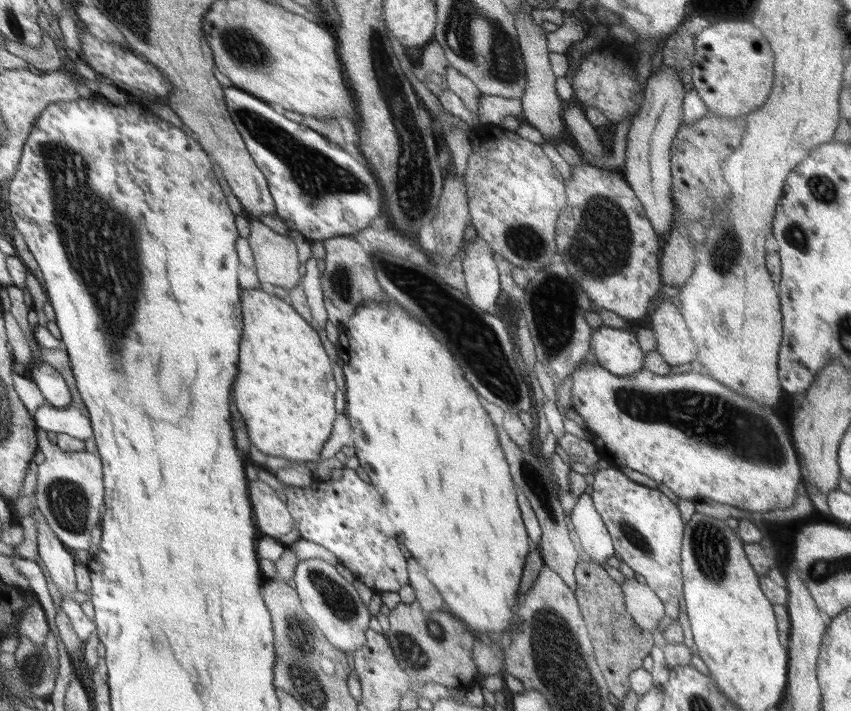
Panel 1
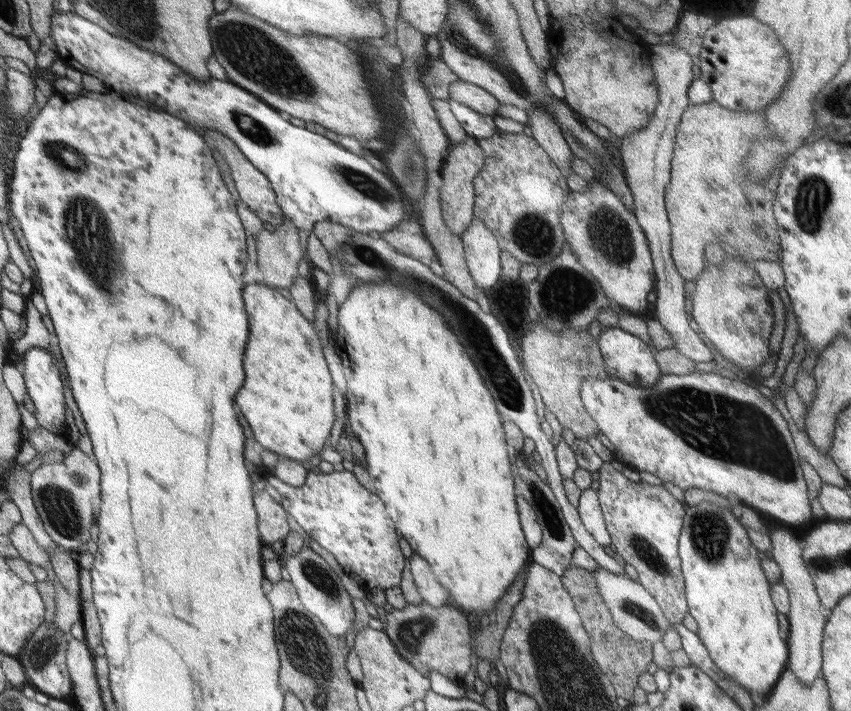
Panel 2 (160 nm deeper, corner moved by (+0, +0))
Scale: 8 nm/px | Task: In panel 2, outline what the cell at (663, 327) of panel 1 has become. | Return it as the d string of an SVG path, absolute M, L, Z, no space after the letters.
M650 45L650 60L654 78L658 86L658 103L652 120L645 128L627 134L620 138L620 154L623 162L625 180L633 194L633 213L636 221L648 239L651 250L653 268L655 269L656 300L653 303L655 320L663 326L672 338L673 348L693 362L709 362L714 358L710 346L703 343L701 338L689 327L685 307L688 305L688 295L683 291L685 279L678 272L671 255L671 225L668 221L667 206L664 204L664 190L668 186L671 175L671 150L675 136L675 126L681 113L690 104L688 90L692 84L691 58L685 50L677 45Z

